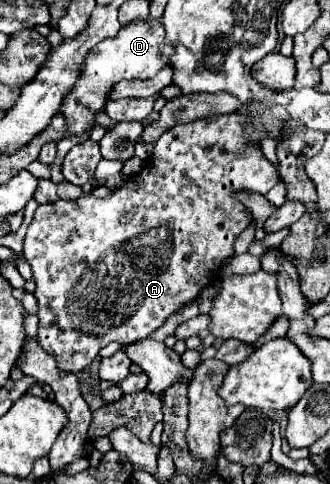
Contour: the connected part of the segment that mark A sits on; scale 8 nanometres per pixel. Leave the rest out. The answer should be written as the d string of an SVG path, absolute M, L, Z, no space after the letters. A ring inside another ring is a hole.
M239 112L223 114L223 116L207 116L203 120L193 120L193 122L187 122L187 124L175 124L159 136L159 140L153 146L153 154L145 162L143 170L139 174L127 178L127 182L121 188L113 190L109 198L99 200L93 194L85 194L85 196L81 196L79 200L73 200L73 202L59 200L59 204L43 204L35 210L35 218L33 218L33 222L27 230L27 236L25 236L23 256L29 262L29 266L33 268L33 278L35 278L35 284L37 284L35 298L39 300L39 314L37 314L39 316L39 344L45 352L55 356L55 360L57 360L59 368L63 368L63 372L81 372L85 366L89 366L97 358L99 350L103 346L107 346L109 342L131 344L139 338L149 336L159 326L163 326L165 320L173 312L177 312L185 304L197 300L201 290L219 282L219 272L221 272L223 262L235 254L233 252L235 238L253 220L249 208L239 198L235 198L233 194L239 194L239 192L267 194L279 182L277 166L271 160L267 160L267 156L263 154L259 144L249 140L249 136L251 136L249 128L251 128L251 124L249 124L247 116L245 114L241 116Z

